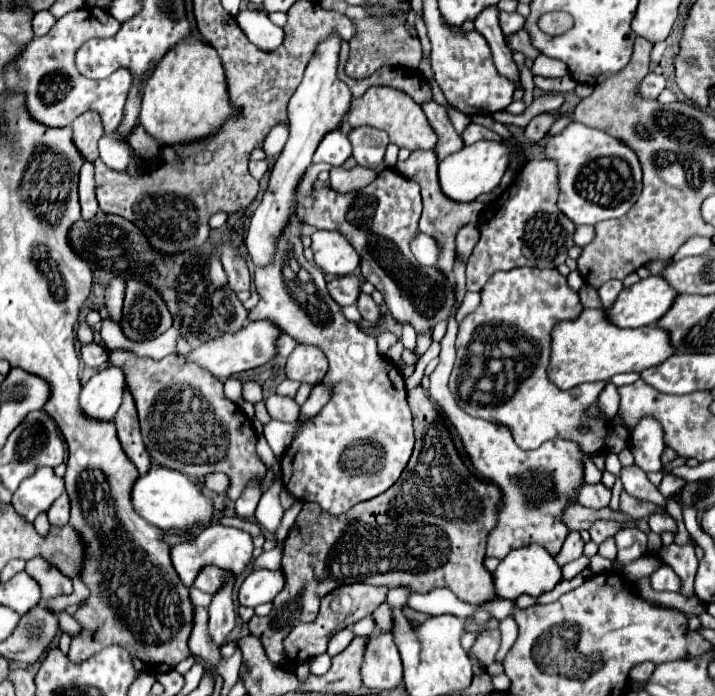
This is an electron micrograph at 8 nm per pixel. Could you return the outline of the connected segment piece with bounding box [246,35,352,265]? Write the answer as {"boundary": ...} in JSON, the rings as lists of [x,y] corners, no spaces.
{"boundary":[[[328,35],[328,39],[324,39],[316,47],[314,57],[310,59],[310,63],[306,67],[302,83],[290,99],[290,105],[288,105],[290,137],[284,145],[284,151],[276,159],[268,189],[250,219],[250,229],[248,229],[248,237],[246,237],[246,247],[250,251],[254,265],[268,265],[272,261],[276,237],[284,231],[284,227],[290,219],[290,213],[294,211],[296,187],[298,187],[304,171],[310,167],[316,147],[320,145],[320,141],[326,133],[340,129],[340,123],[344,121],[344,115],[348,113],[352,93],[350,93],[348,85],[338,79],[340,43],[342,43],[340,35]]]}

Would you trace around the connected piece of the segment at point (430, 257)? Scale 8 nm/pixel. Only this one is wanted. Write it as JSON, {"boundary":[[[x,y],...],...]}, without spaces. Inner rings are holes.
{"boundary":[[[416,233],[410,241],[410,249],[420,263],[436,263],[438,253],[442,253],[442,245],[436,245],[434,237],[426,233]]]}

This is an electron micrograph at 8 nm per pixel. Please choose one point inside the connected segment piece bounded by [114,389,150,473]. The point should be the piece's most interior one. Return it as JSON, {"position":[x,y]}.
{"position":[126,420]}

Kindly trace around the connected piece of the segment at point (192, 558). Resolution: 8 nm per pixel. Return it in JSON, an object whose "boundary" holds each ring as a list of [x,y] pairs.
{"boundary":[[[214,523],[214,525],[208,525],[208,527],[202,529],[196,535],[194,541],[174,545],[170,549],[170,561],[172,561],[174,571],[178,573],[180,581],[186,587],[192,587],[194,577],[198,575],[198,571],[204,565],[216,565],[216,567],[228,569],[228,571],[232,571],[236,575],[242,573],[246,569],[246,565],[252,561],[252,551],[254,551],[252,537],[246,531],[240,531],[240,529],[234,529],[234,527],[224,527],[220,523]]]}

